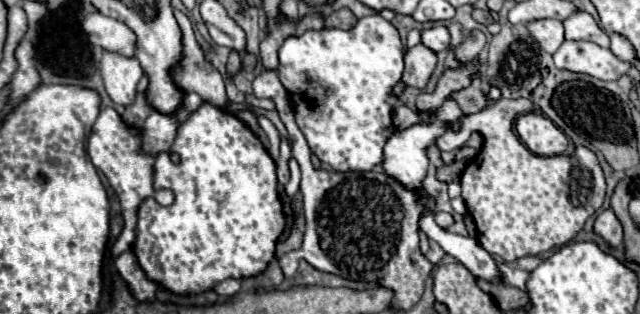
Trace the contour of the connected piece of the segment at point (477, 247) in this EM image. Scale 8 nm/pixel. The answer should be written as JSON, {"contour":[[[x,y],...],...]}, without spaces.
{"contour":[[[425,214],[419,224],[421,224],[421,230],[429,236],[429,240],[435,240],[449,256],[459,260],[475,278],[481,278],[487,282],[503,280],[503,274],[497,268],[497,262],[475,238],[453,234],[445,228],[439,228],[433,220],[433,214]]]}

